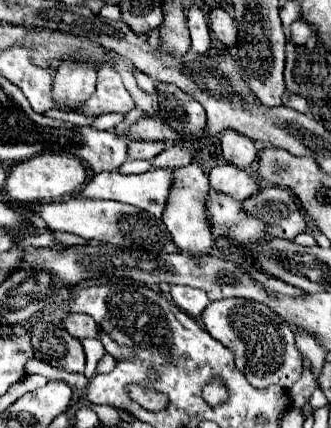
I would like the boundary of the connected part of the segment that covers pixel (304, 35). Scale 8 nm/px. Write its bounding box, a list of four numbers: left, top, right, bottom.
[291,18,313,44]

